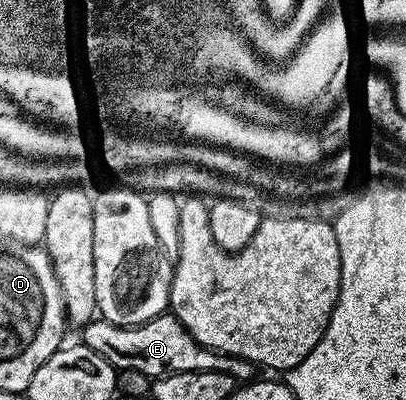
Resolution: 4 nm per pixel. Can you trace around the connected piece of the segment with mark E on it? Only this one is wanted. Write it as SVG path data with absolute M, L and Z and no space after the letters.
M164 314L136 328L118 328L108 320L96 318L89 324L82 325L82 343L86 344L101 358L108 360L116 370L123 368L127 372L140 372L143 376L158 378L182 372L224 372L236 382L250 382L256 379L256 365L247 360L238 360L236 356L225 356L214 352L212 348L202 348L181 326L177 317Z

